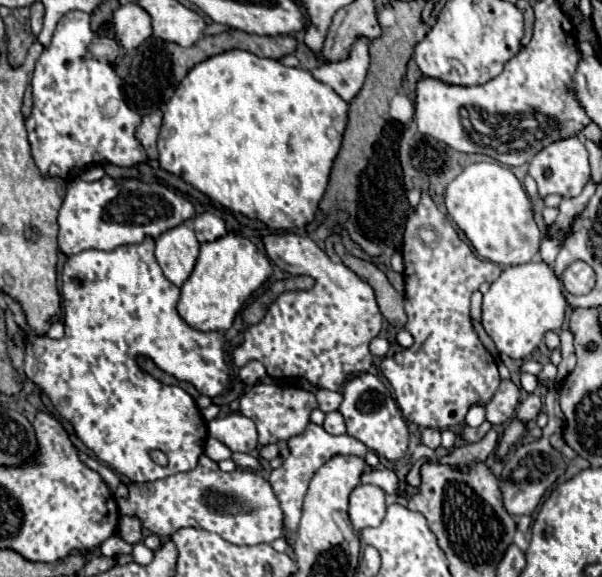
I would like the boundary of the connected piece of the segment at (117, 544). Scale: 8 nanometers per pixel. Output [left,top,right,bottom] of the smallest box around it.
[101,535,133,557]

